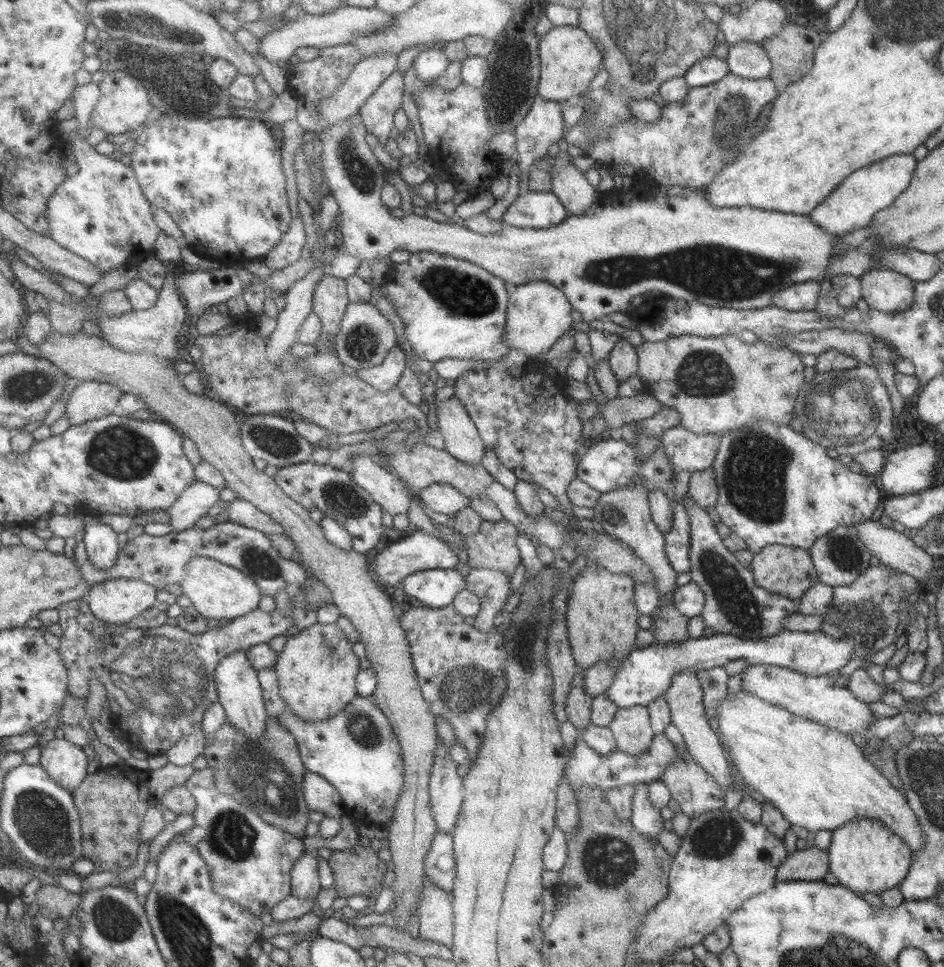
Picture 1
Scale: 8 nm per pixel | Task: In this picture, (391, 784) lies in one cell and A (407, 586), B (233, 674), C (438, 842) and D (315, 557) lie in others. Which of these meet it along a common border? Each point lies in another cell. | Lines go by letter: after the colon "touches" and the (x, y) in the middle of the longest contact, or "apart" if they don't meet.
A: apart
B: touches (263, 694)
C: apart
D: touches (402, 758)

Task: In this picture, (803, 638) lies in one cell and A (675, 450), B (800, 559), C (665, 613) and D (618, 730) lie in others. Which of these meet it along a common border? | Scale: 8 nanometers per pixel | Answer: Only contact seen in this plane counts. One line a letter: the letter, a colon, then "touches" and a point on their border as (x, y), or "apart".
A: apart
B: apart
C: touches (670, 643)
D: touches (632, 705)

